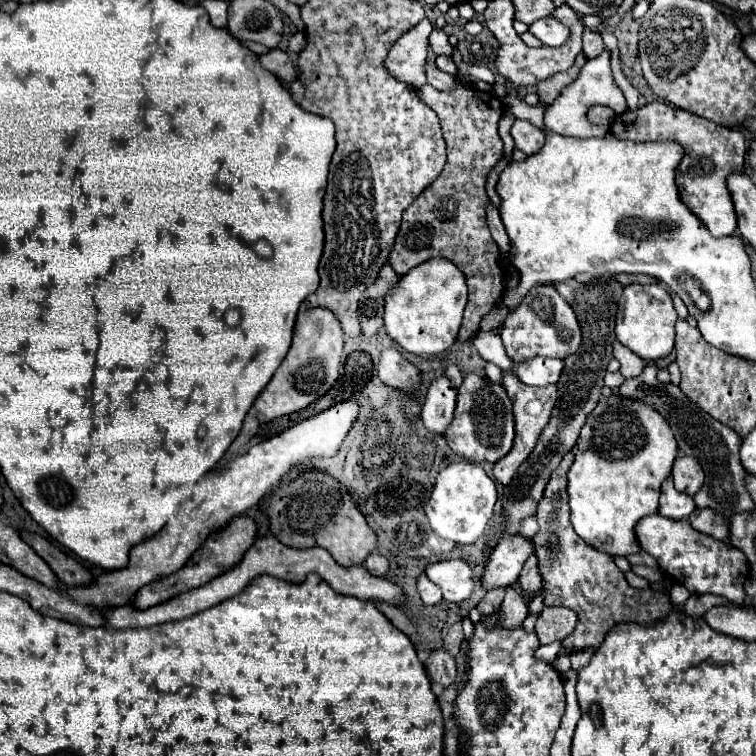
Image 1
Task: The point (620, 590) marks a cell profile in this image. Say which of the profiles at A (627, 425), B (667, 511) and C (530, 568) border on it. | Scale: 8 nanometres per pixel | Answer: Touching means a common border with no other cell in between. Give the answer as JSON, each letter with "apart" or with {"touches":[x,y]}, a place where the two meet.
{"A":{"touches":[569,514]},"B":"apart","C":{"touches":[538,571]}}

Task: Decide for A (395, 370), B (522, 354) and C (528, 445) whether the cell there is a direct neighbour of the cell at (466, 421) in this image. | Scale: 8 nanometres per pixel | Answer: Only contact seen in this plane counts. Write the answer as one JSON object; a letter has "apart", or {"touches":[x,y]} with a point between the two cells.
{"A":"apart","B":"apart","C":{"touches":[513,419]}}

